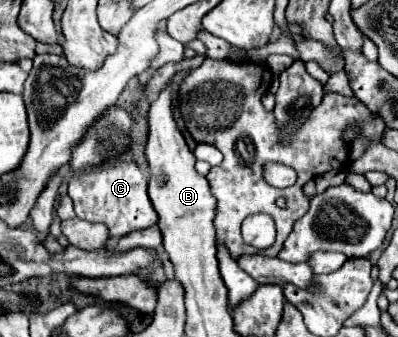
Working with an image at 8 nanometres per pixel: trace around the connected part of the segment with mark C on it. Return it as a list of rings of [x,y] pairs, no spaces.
[[[120,160],[108,168],[90,168],[76,172],[70,178],[68,194],[74,200],[76,216],[88,222],[102,222],[108,226],[110,238],[122,238],[136,230],[146,230],[158,224],[156,210],[148,198],[148,178],[134,160]]]

